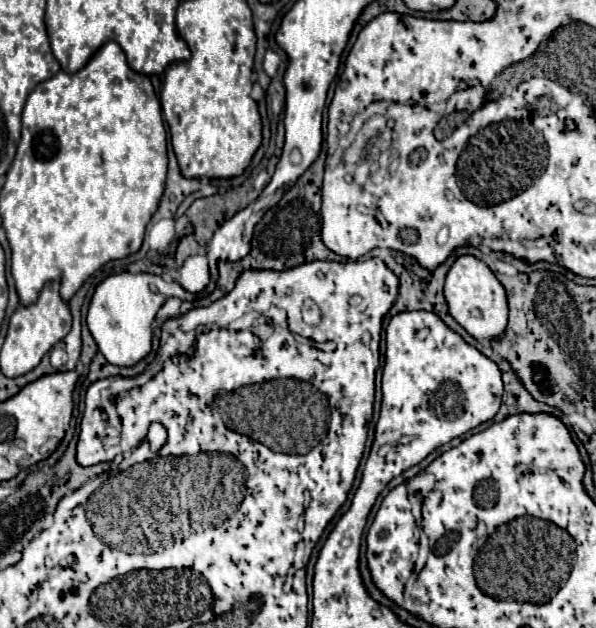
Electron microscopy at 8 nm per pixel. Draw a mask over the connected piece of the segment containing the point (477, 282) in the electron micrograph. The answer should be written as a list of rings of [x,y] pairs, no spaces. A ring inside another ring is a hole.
[[[463,255],[459,257],[447,273],[445,279],[445,299],[449,305],[451,317],[475,339],[499,339],[505,335],[507,327],[507,297],[503,285],[495,279],[491,269],[477,257]]]

